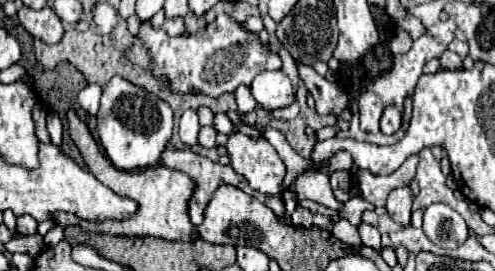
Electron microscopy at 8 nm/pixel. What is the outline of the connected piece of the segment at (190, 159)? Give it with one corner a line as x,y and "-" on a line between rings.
166,147
160,163
166,165
168,169
176,169
186,173
192,181
194,181
194,193
190,197
190,205
186,209
186,213
190,213
190,221
194,221
194,225
200,225
204,219
204,207
210,201
212,193
216,191
218,185
238,185
242,191
246,193
256,193
248,187
248,181
234,173
232,167
224,167
220,163
214,163
202,155
196,155
192,151
178,151
172,147

